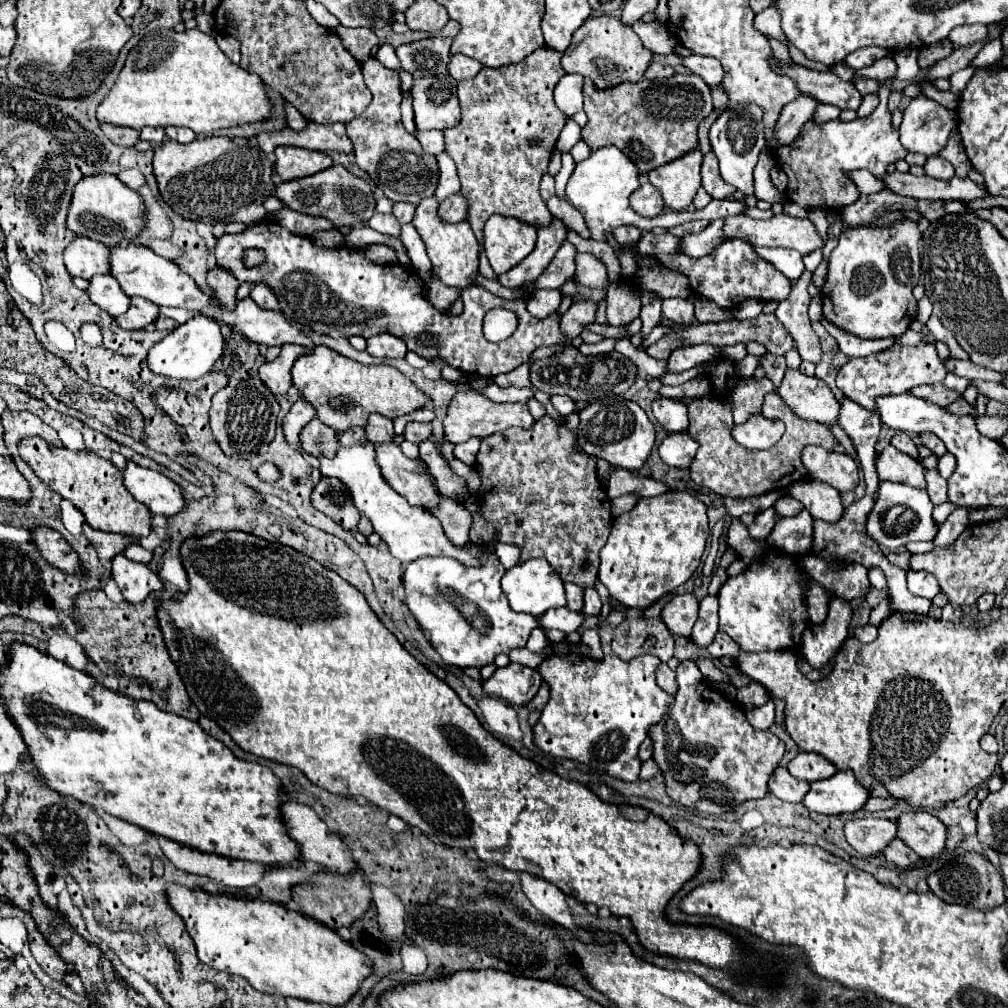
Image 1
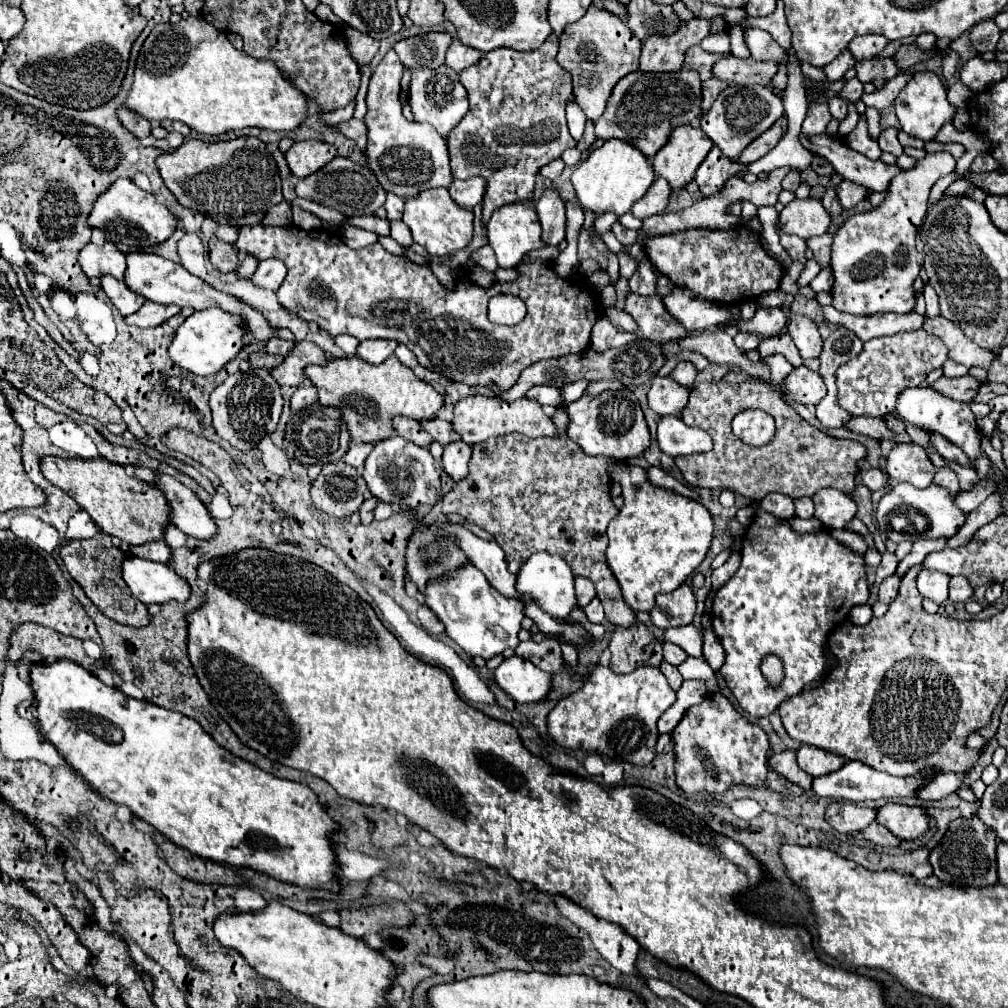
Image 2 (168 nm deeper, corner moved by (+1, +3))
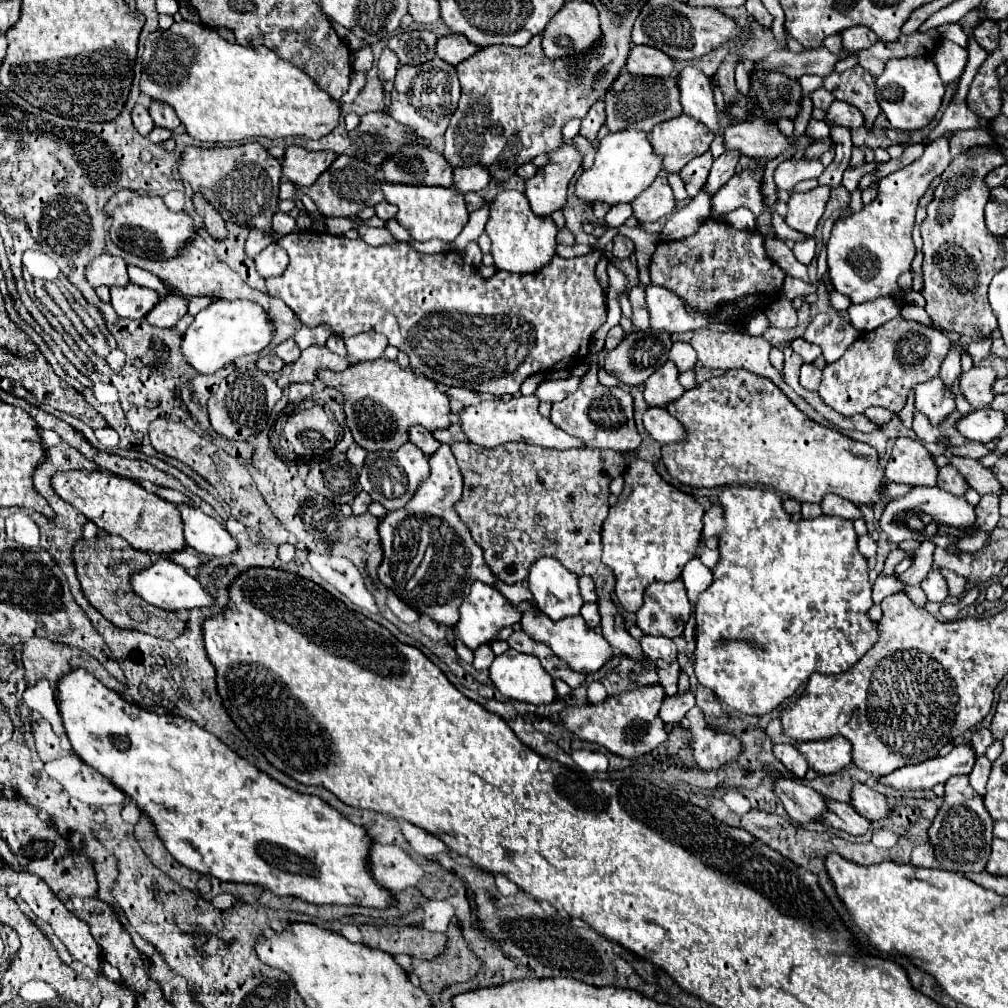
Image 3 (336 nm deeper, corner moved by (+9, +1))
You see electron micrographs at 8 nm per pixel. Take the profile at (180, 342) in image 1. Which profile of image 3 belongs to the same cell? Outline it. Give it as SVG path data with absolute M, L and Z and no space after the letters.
M215 300L203 308L195 322L183 334L183 354L195 354L195 370L201 374L213 374L215 370L233 364L233 360L257 354L271 344L275 326L269 314L255 302L249 300Z

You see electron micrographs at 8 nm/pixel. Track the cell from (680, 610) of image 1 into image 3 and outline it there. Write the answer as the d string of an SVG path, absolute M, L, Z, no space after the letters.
M677 578L675 582L653 582L643 596L643 606L637 610L637 626L651 636L665 636L665 638L679 638L685 630L685 624L691 616L691 604L683 586L683 580Z

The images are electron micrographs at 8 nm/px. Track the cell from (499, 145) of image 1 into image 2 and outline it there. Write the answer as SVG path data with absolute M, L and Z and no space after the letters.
M551 34L533 52L497 48L493 52L483 54L483 58L475 66L459 74L459 80L469 96L469 112L451 130L447 138L447 148L455 178L467 180L481 176L487 182L483 196L483 216L481 216L483 224L487 224L491 214L501 206L517 204L517 202L533 202L537 172L551 160L559 158L565 148L575 146L575 140L571 138L565 120L565 102L571 100L573 96L571 74L565 68L561 68L561 64L555 60L557 50L559 50L559 40L555 34Z

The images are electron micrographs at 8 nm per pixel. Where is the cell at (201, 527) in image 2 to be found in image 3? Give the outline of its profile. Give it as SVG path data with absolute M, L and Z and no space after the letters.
M183 504L179 506L179 510L185 524L185 540L199 554L227 556L239 548L237 540L225 530L225 526L215 518L207 516L201 508L191 508Z

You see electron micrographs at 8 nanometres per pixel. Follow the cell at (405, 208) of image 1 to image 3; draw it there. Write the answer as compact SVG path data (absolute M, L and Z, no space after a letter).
M379 202L377 206L375 206L375 214L379 216L379 218L383 218L383 220L391 220L391 218L395 218L395 214L397 214L397 210L395 210L395 206L393 204L389 204L389 202Z

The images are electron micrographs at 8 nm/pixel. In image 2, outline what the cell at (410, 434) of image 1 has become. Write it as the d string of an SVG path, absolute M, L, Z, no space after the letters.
M431 418L431 420L421 420L419 424L421 424L421 428L423 428L427 434L431 434L441 446L447 446L449 442L453 442L453 440L459 438L459 436L455 434L453 426L451 426L449 422L445 422L445 420Z

